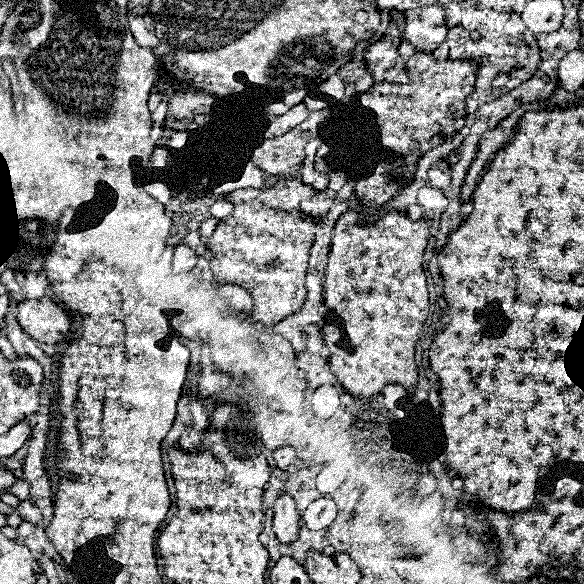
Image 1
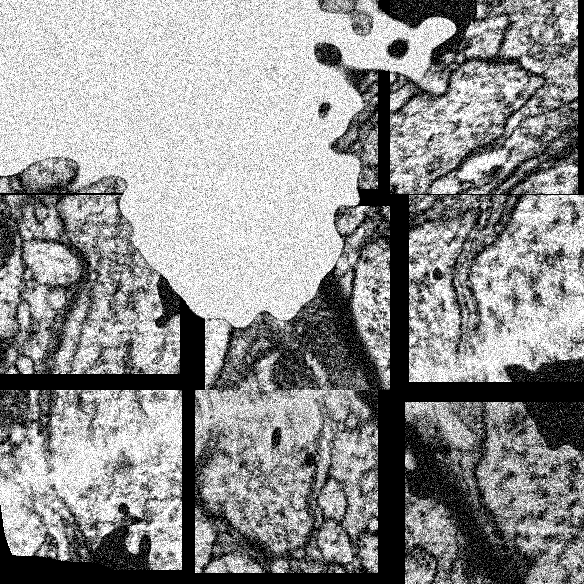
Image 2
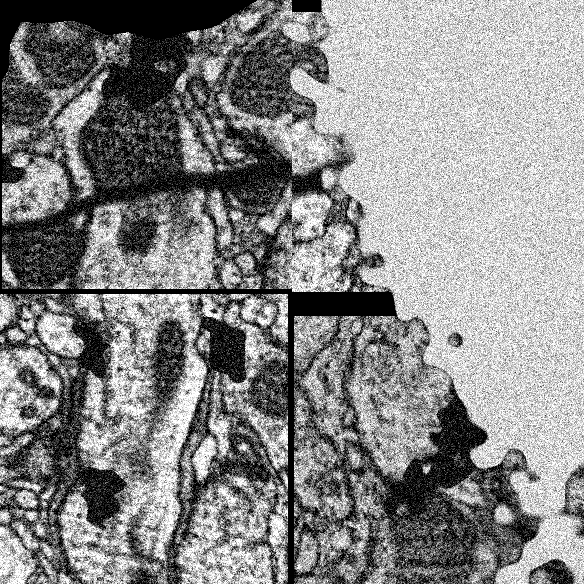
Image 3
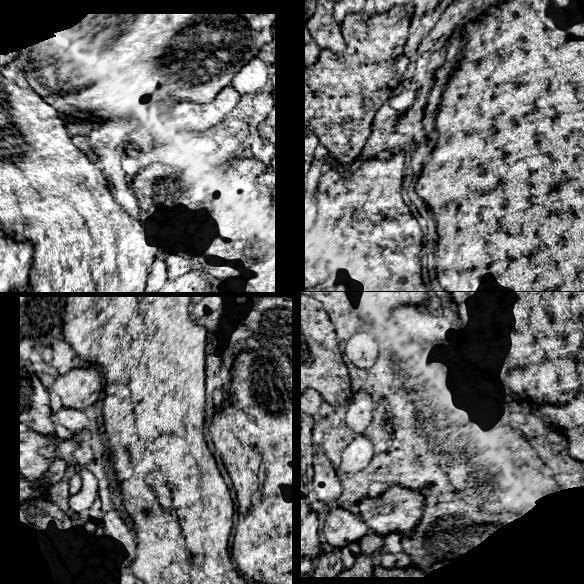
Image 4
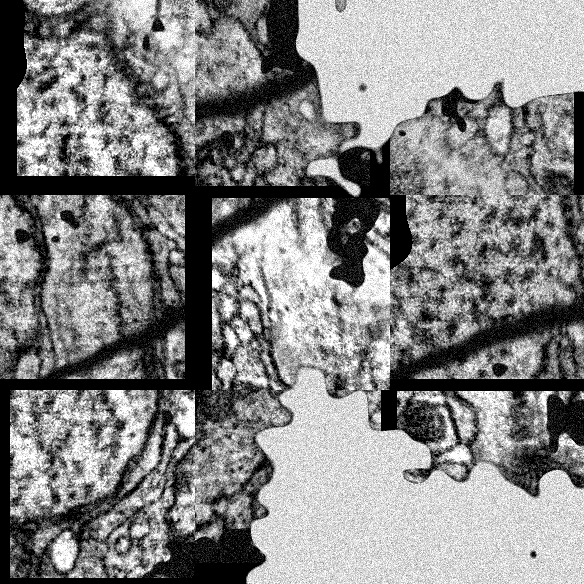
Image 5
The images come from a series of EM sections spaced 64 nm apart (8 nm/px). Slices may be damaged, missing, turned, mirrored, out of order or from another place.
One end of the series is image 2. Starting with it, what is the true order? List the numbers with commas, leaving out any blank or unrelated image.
2, 4, 1, 5, 3

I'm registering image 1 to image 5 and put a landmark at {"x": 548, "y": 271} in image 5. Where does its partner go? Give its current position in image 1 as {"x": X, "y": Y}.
{"x": 466, "y": 356}

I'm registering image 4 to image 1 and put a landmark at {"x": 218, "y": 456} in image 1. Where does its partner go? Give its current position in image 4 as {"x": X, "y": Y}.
{"x": 257, "y": 425}

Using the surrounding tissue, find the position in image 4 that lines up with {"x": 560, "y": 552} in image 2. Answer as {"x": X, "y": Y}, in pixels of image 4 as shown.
{"x": 572, "y": 395}

